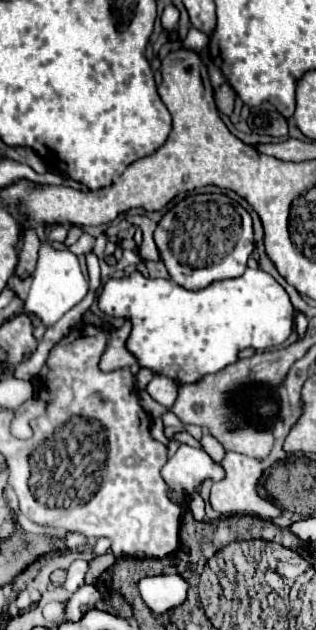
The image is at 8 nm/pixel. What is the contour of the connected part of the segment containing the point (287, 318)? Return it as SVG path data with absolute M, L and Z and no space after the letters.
M248 268L238 278L228 278L206 286L204 290L192 292L178 286L172 280L144 278L134 272L128 278L108 280L98 296L98 306L108 316L124 316L132 322L132 332L126 342L128 350L138 358L140 366L154 370L156 374L172 376L174 380L196 382L204 374L222 370L224 366L236 362L236 354L242 348L272 348L280 346L292 332L294 308L286 290L264 270Z

